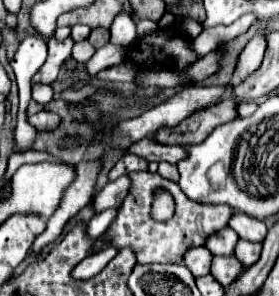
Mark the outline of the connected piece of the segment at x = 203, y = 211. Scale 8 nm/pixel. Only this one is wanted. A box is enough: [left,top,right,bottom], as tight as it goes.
[105,173,233,263]

